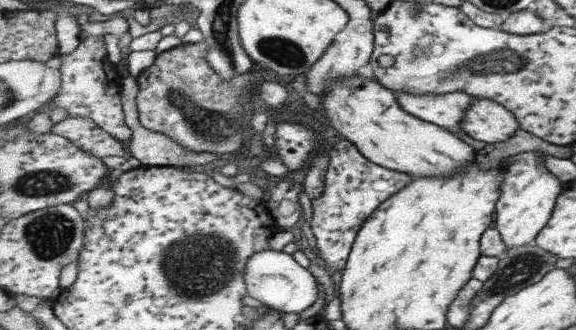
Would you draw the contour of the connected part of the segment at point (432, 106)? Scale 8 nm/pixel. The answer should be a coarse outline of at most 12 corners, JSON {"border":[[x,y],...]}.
{"border":[[396,93],[399,105],[419,119],[443,126],[476,151],[463,116],[475,96]]}

